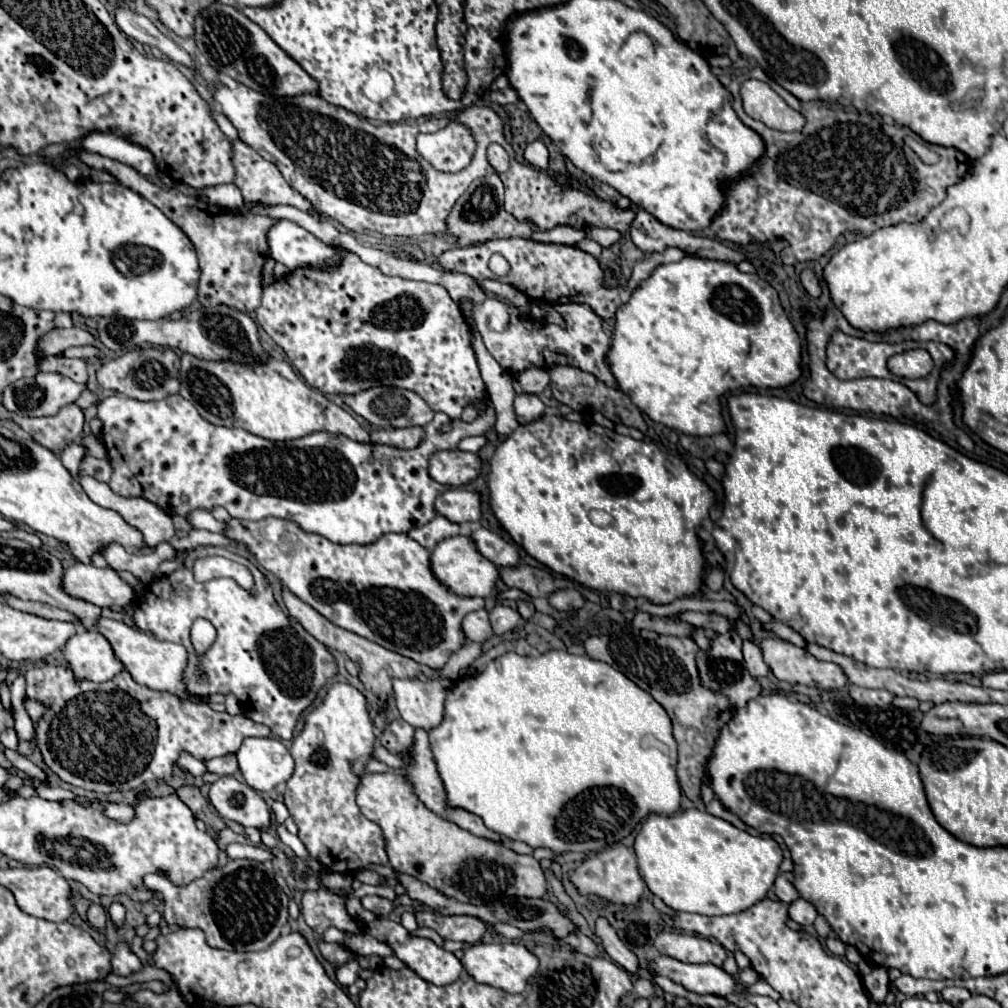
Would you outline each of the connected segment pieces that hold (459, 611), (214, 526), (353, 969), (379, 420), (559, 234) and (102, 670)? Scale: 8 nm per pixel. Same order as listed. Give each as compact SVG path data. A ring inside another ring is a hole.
M267 517L261 521L229 519L223 535L243 543L245 549L257 559L257 563L277 575L291 593L295 593L301 601L311 605L331 623L431 669L441 669L449 655L463 647L465 637L461 631L461 619L467 613L483 607L481 597L457 597L449 593L431 573L429 551L425 551L405 533L387 533L369 545L339 545L327 541L321 535L305 533L293 521Z
M203 509L191 511L191 515L187 515L187 521L195 529L207 529L207 531L215 531L215 533L221 533L225 529L223 523L215 521L215 517L209 511L203 511Z
M353 953L353 959L335 971L335 973L337 973L337 981L339 981L339 985L349 987L351 983L355 983L359 969L361 969L361 967L359 967L359 963L357 963L357 955Z
M371 387L367 391L359 391L353 395L343 395L343 403L349 405L357 415L361 415L365 421L369 421L375 427L393 427L393 429L405 429L405 427L425 427L433 419L431 407L413 391L407 389L395 389L387 391L385 387Z
M555 227L551 231L533 231L531 237L533 241L555 241L565 245L575 245L577 241L585 239L585 231L575 227Z
M77 631L77 635L73 635L65 643L63 657L77 681L87 679L103 683L113 679L123 669L121 661L117 661L117 657L113 655L111 645L99 631Z

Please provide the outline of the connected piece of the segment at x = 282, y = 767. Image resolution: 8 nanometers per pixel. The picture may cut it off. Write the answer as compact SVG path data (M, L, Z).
M245 739L237 751L237 761L247 785L255 791L271 791L293 775L293 759L279 739Z

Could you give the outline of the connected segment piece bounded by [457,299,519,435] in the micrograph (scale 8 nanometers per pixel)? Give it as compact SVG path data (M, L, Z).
M461 299L461 301L457 301L457 305L463 311L463 317L469 325L471 345L473 345L473 351L475 351L475 357L477 357L477 363L481 369L481 377L483 377L483 383L485 383L489 399L491 399L491 405L497 415L495 429L499 431L499 435L509 435L511 431L515 431L519 427L519 423L515 419L515 411L513 411L515 389L511 387L511 377L499 367L499 363L489 355L489 351L485 351L483 341L479 339L479 331L475 331L471 299Z

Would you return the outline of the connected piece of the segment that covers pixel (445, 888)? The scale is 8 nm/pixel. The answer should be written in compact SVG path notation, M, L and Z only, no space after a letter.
M367 773L359 779L357 805L361 813L383 831L385 851L393 869L413 875L435 891L461 903L491 903L497 897L543 897L547 881L531 855L517 855L503 845L471 835L459 825L435 815L411 791L399 773Z

